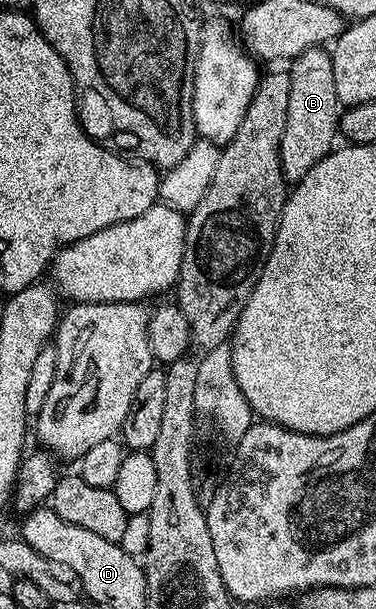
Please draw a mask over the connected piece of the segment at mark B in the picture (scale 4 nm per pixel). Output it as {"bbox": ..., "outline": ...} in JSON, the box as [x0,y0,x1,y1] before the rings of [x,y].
{"bbox":[280,47,340,182],"outline":[[[325,47],[304,50],[292,61],[288,71],[292,87],[288,93],[288,118],[284,138],[280,138],[280,166],[287,181],[297,182],[335,147],[340,105],[336,94],[336,74],[332,74],[332,55]]]}

